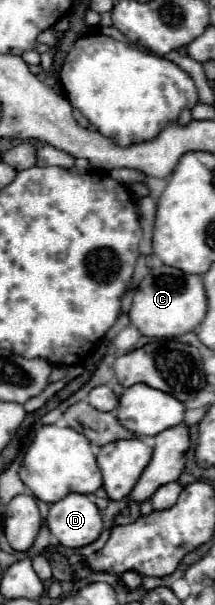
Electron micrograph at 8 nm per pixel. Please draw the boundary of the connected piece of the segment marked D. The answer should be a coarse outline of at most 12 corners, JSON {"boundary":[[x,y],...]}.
{"boundary":[[69,493],[49,507],[47,525],[71,549],[103,531],[89,495]]}

